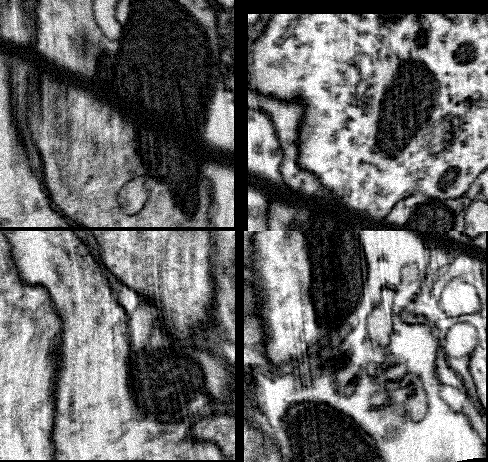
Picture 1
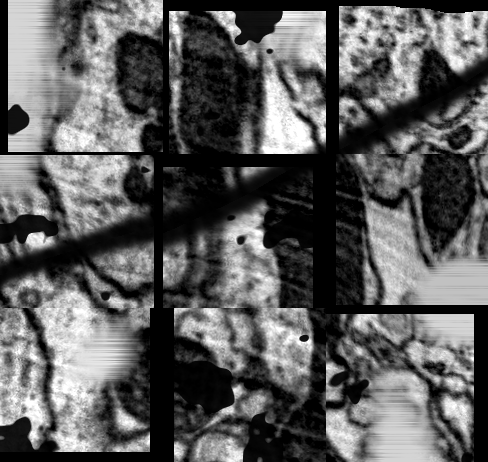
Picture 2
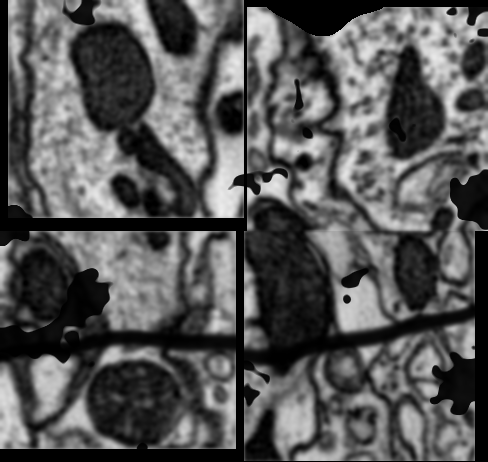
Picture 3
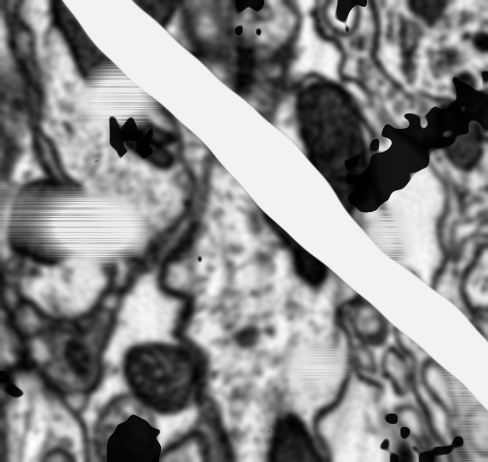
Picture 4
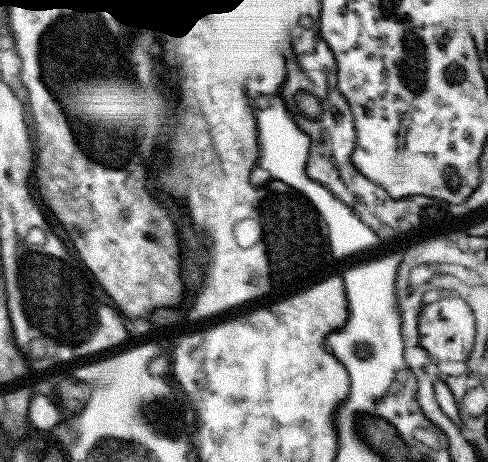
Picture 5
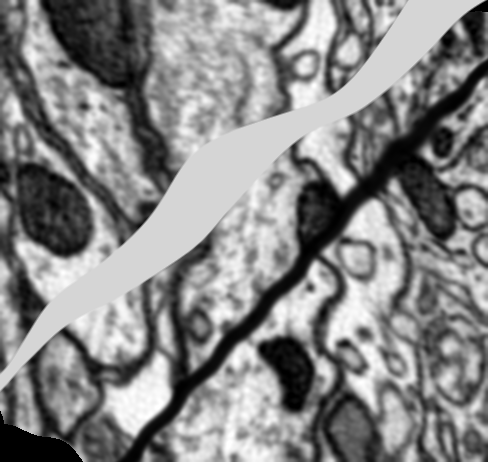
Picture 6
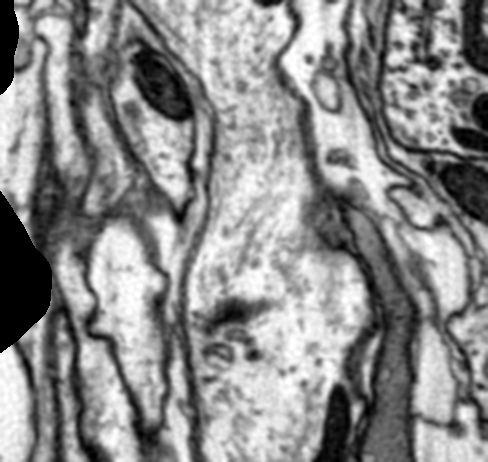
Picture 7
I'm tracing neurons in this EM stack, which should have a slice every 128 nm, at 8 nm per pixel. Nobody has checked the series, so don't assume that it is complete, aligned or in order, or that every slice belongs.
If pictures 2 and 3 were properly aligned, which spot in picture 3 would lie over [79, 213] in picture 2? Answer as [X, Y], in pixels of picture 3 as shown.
[64, 213]

